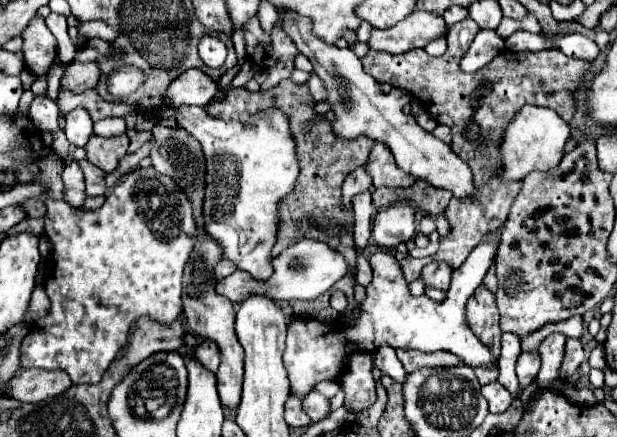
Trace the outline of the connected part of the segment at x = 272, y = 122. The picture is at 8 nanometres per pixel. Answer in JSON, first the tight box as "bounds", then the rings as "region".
{"bounds":[176,106,300,280],"region":[[[200,106],[176,108],[176,122],[190,132],[202,146],[206,158],[206,194],[202,210],[204,232],[222,248],[224,258],[230,260],[238,270],[248,272],[256,280],[268,280],[272,274],[272,246],[278,232],[278,206],[280,200],[290,194],[300,174],[296,158],[296,140],[290,132],[290,120],[282,110],[262,112],[250,122],[224,122],[208,116]]]}

